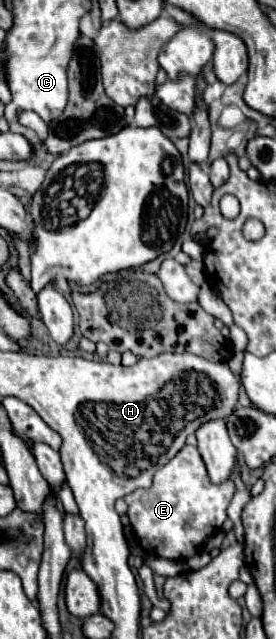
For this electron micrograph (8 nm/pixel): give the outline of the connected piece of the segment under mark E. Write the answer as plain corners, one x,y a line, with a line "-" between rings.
185,445
165,467
155,473
151,487
135,489
125,497
129,507
127,517
143,551
157,557
183,561
191,557
209,535
221,529
227,519
227,507
233,493
233,481
213,485
199,451
193,445

